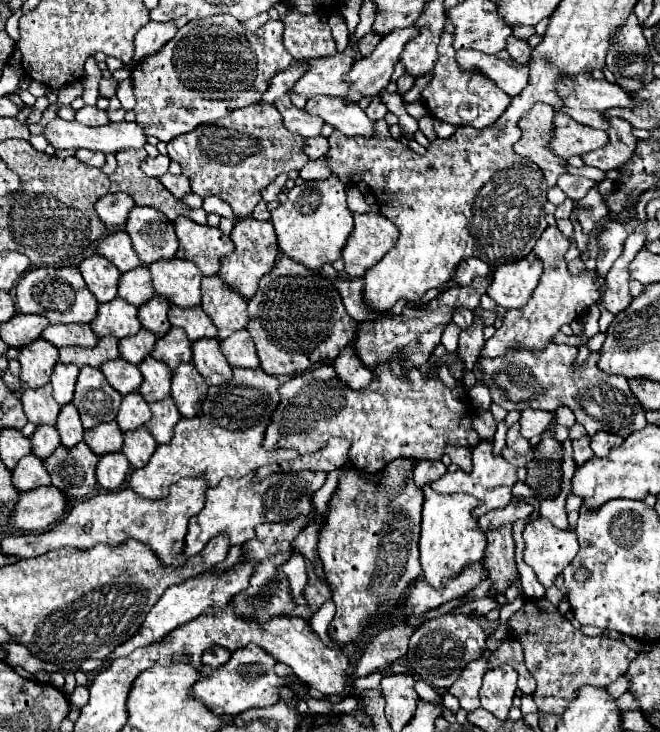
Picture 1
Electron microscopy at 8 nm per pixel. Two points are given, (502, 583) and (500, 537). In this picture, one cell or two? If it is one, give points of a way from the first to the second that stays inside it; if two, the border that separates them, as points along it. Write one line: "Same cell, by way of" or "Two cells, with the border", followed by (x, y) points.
Same cell, by way of (502, 560)

